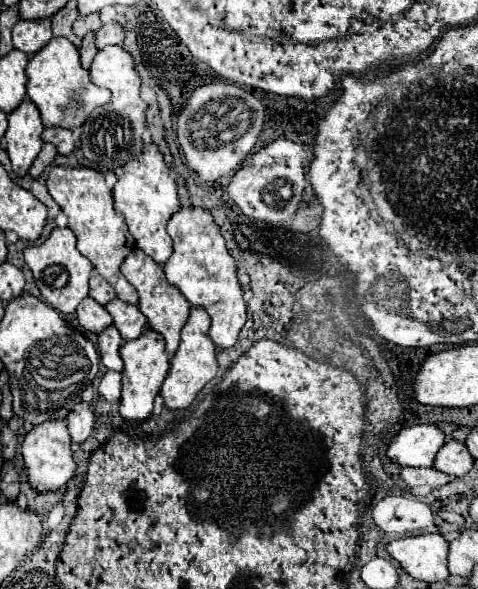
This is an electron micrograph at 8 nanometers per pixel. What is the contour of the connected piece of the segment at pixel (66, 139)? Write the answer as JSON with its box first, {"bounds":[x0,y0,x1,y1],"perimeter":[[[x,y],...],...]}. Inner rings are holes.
{"bounds":[41,127,75,155],"perimeter":[[[47,127],[47,129],[43,129],[41,139],[53,143],[53,145],[57,147],[57,153],[59,153],[59,155],[71,155],[73,149],[75,149],[75,141],[73,141],[73,135],[71,135],[69,129]]]}

